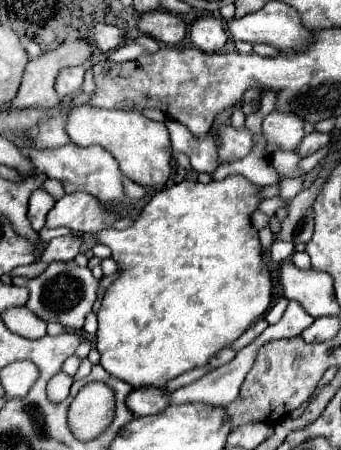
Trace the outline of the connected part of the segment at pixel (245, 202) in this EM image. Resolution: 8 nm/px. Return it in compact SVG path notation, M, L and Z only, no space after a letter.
M228 177L224 181L210 181L210 183L194 183L194 181L182 181L176 183L172 187L166 187L162 191L158 191L150 203L142 209L140 217L124 231L118 229L104 229L100 233L96 233L96 239L102 245L108 245L112 249L112 259L118 263L118 267L122 267L122 275L108 287L104 299L102 299L102 307L98 311L98 351L100 351L100 365L112 373L112 377L122 379L126 383L130 383L134 389L136 387L164 387L166 381L194 369L194 367L204 367L208 363L208 359L224 349L226 345L230 345L232 341L236 341L270 305L270 297L272 297L272 281L270 281L270 271L266 265L262 265L262 247L260 247L260 239L258 239L258 231L252 227L250 223L250 215L256 211L260 197L258 197L260 187L248 183L244 177Z

